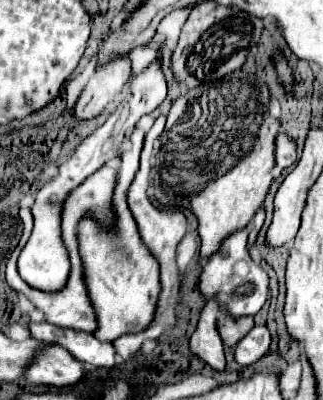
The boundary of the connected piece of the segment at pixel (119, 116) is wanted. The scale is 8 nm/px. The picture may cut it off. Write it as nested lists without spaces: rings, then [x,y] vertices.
[[[157,57],[143,71],[131,75],[131,83],[129,83],[129,91],[127,91],[125,99],[115,107],[115,111],[109,115],[105,125],[101,129],[97,129],[93,135],[89,135],[87,139],[83,139],[81,145],[73,151],[71,159],[67,163],[59,165],[59,173],[37,191],[35,203],[31,207],[35,227],[33,227],[33,233],[31,233],[27,245],[23,247],[23,251],[19,255],[19,275],[27,285],[31,285],[33,289],[41,289],[41,291],[59,291],[67,283],[69,255],[61,241],[61,227],[59,227],[61,225],[61,205],[63,205],[65,195],[73,187],[77,187],[77,183],[81,183],[85,177],[89,177],[93,171],[97,171],[107,159],[115,157],[117,147],[125,139],[125,133],[135,127],[135,123],[139,121],[141,115],[157,109],[163,103],[165,95],[167,95],[167,83],[165,83],[165,75],[161,69],[161,59]]]

